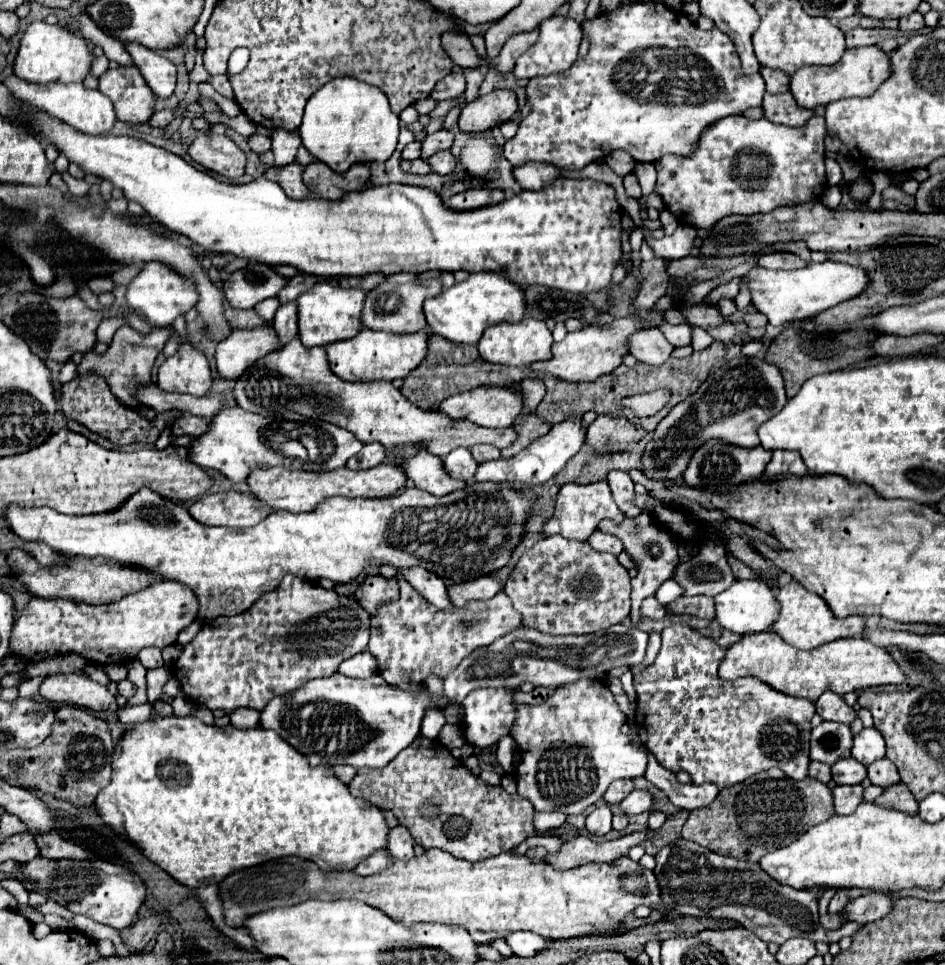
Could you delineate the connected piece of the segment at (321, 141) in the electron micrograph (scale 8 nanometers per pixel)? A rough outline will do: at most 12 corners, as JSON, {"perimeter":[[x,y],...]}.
{"perimeter":[[356,78],[316,90],[298,128],[334,172],[386,162],[388,98]]}

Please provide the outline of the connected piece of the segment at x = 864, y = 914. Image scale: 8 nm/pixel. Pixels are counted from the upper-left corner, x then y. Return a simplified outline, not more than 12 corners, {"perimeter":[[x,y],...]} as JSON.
{"perimeter":[[868,892],[848,902],[848,920],[868,924],[884,918],[896,898]]}

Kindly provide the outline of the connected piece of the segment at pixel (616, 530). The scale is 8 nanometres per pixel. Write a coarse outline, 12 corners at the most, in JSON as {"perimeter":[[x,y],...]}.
{"perimeter":[[646,512],[598,530],[618,536],[634,560],[632,624],[680,562],[676,540]]}

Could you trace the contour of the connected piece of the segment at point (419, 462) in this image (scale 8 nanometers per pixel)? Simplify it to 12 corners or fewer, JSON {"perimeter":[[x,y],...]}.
{"perimeter":[[422,450],[402,464],[416,488],[442,496],[466,482],[452,480],[442,458]]}

